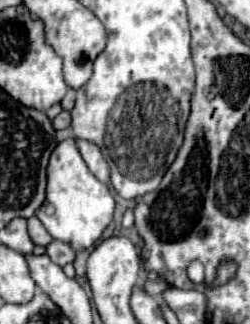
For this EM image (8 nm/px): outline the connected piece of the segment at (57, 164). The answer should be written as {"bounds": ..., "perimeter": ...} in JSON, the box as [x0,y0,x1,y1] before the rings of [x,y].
{"bounds":[37,138,115,252],"perimeter":[[[69,138],[65,142],[59,142],[47,166],[47,196],[43,208],[37,212],[41,224],[53,238],[69,244],[75,252],[83,252],[101,238],[101,234],[113,220],[113,214],[115,200],[109,186],[89,172],[75,146],[75,140]]]}

